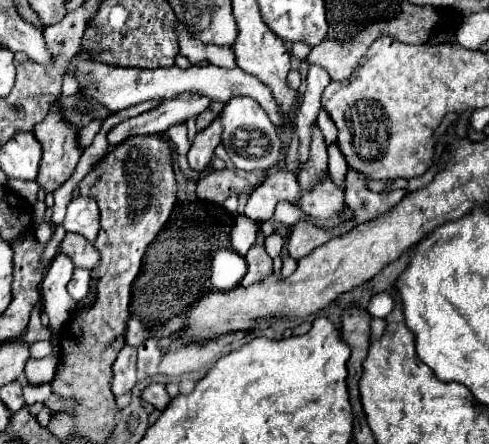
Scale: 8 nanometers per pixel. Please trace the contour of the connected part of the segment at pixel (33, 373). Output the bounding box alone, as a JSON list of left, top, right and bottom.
[26,357,58,385]

